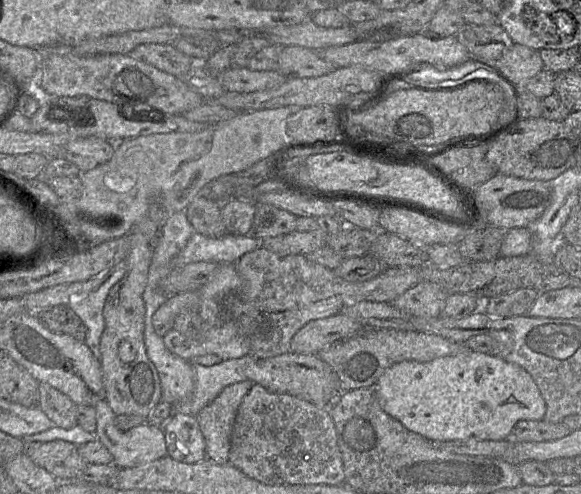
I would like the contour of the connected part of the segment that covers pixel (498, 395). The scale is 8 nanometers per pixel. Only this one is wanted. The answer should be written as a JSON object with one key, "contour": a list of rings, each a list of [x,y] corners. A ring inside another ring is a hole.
{"contour":[[[464,348],[459,353],[435,358],[428,362],[405,360],[389,367],[375,384],[382,409],[400,421],[405,428],[431,442],[453,440],[506,440],[521,420],[542,420],[546,403],[535,380],[521,366],[498,355]]]}

